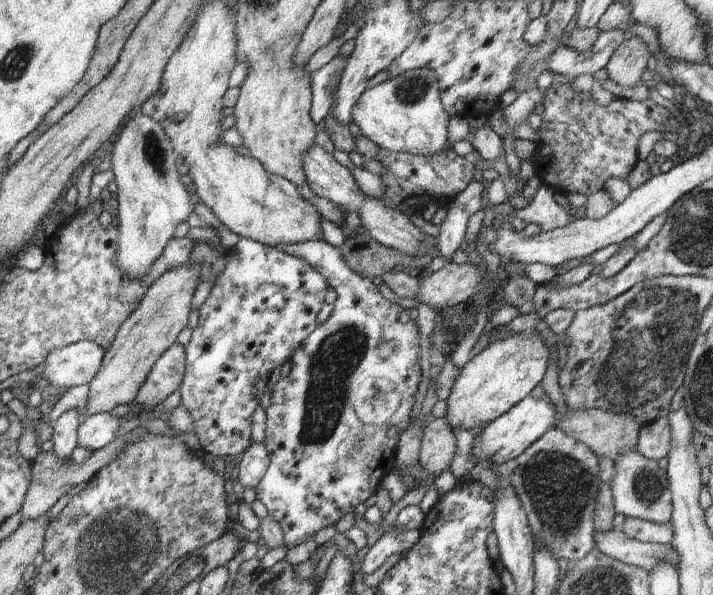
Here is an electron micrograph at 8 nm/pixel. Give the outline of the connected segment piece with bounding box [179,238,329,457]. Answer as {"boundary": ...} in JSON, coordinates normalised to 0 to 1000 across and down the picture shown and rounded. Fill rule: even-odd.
{"boundary":[[[337,402],[334,410],[320,420],[321,439],[316,452],[307,461],[302,471],[288,508],[279,518],[278,546],[271,553],[266,573],[258,582],[259,588],[259,624],[257,640],[252,647],[251,659],[254,662],[254,679],[266,694],[272,711],[271,726],[278,733],[282,753],[286,761],[295,761],[299,766],[328,766],[342,760],[348,748],[355,741],[351,734],[351,713],[353,713],[353,694],[362,681],[370,681],[374,671],[374,642],[379,629],[387,615],[398,612],[401,602],[412,593],[414,588],[426,575],[426,570],[445,550],[443,531],[449,524],[449,518],[454,508],[454,497],[461,484],[459,471],[440,454],[426,435],[401,427],[398,422],[387,420],[384,415],[370,413],[363,407],[351,402]]]}

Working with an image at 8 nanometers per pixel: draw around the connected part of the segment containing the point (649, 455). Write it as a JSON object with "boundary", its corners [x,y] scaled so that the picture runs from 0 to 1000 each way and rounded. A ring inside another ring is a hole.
{"boundary":[[[928,701],[899,714],[893,739],[893,758],[903,770],[924,775],[937,763],[941,741],[941,719],[937,704]]]}

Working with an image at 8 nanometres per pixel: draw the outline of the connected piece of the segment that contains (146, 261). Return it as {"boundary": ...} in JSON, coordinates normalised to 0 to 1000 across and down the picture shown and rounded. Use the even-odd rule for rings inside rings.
{"boundary":[[[192,187],[191,195],[177,202],[170,222],[158,242],[156,254],[156,287],[164,309],[163,333],[165,338],[165,417],[164,442],[167,452],[184,469],[201,466],[216,439],[229,425],[236,405],[244,397],[244,388],[252,373],[258,373],[269,360],[273,343],[266,339],[266,326],[261,319],[262,303],[250,292],[252,264],[247,259],[240,235],[223,205],[206,192]]]}

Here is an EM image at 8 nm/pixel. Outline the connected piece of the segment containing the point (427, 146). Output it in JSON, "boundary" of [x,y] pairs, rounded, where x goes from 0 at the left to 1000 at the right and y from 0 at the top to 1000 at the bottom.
{"boundary":[[[595,113],[561,123],[513,150],[494,182],[491,208],[499,210],[508,227],[536,250],[602,264],[621,254],[628,244],[628,197],[630,192],[623,185],[617,168],[613,128],[606,116]]]}

